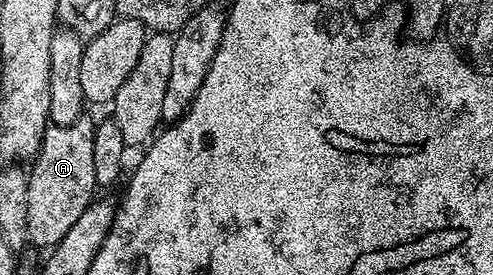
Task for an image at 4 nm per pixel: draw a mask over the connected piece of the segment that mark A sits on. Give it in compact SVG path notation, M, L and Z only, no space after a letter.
M83 114L68 126L50 124L47 127L40 150L28 168L28 234L31 245L43 250L55 248L60 238L72 230L76 218L80 218L95 199L96 173L92 167L94 126L95 121Z

